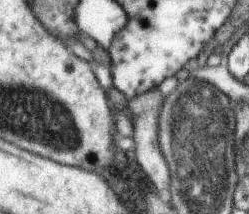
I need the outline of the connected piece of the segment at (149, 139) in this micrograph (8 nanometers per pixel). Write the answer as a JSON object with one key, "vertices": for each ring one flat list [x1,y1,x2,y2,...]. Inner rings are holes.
{"vertices":[[155,87,140,95,134,95,126,102,125,109,130,113,130,122,132,125,132,138,134,141,134,160,139,165,141,171,144,172,146,179,152,183,154,192,166,197,170,187,170,175,168,175,168,166,166,160,160,153,160,148,157,142,157,115,161,109,163,102,160,92]]}

